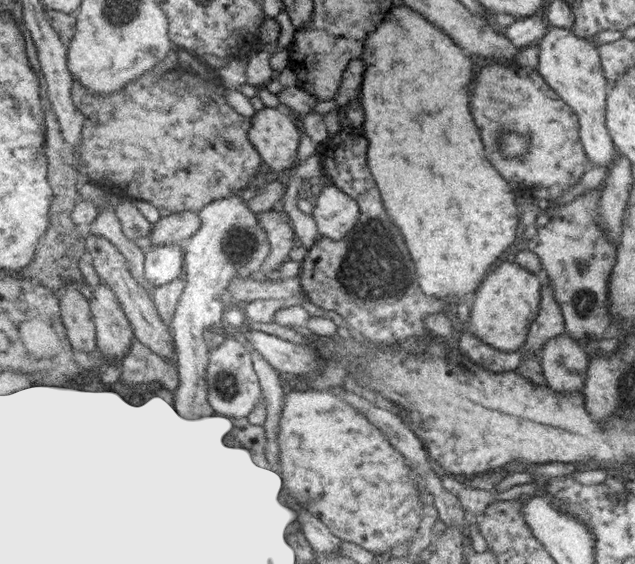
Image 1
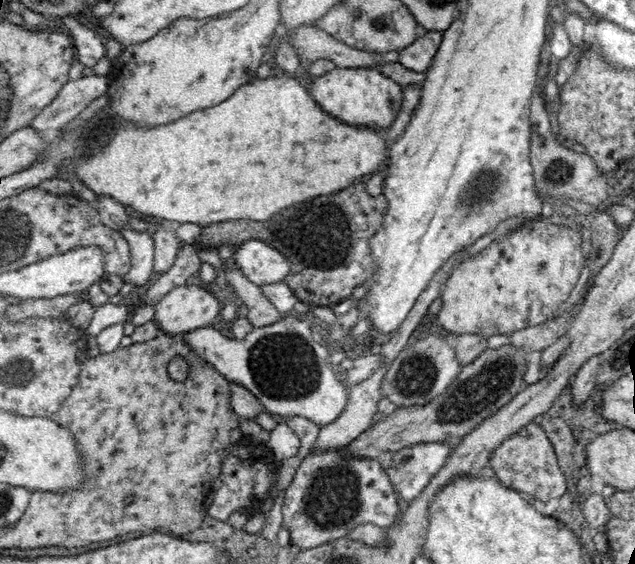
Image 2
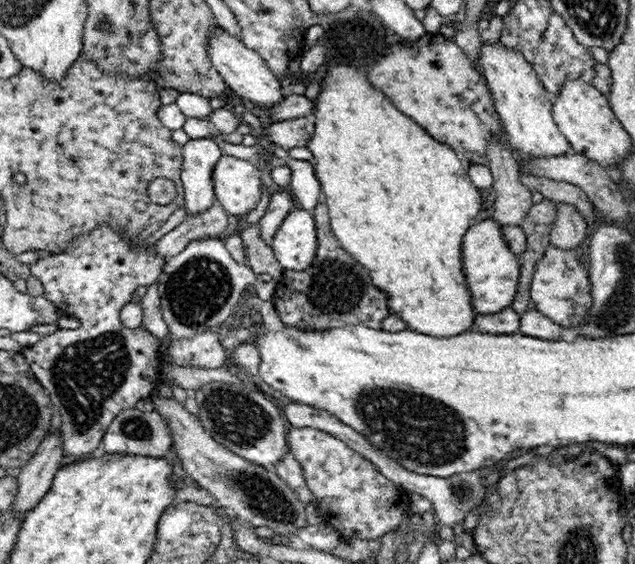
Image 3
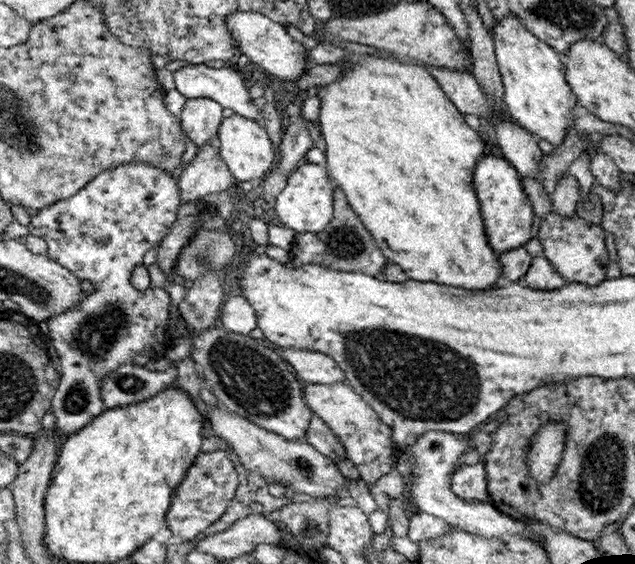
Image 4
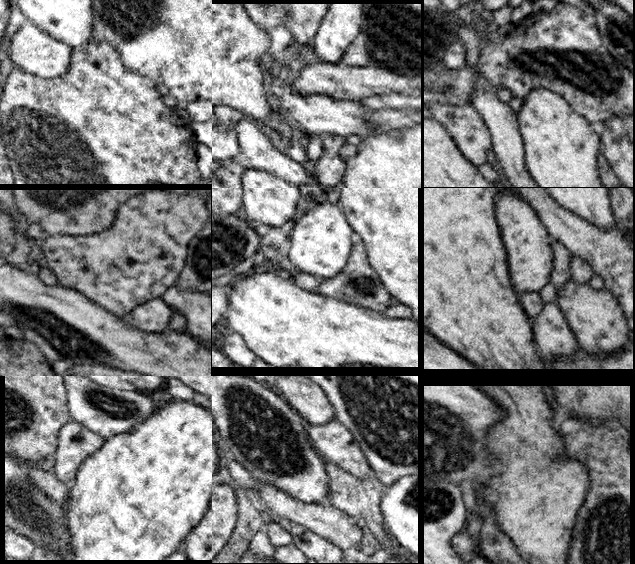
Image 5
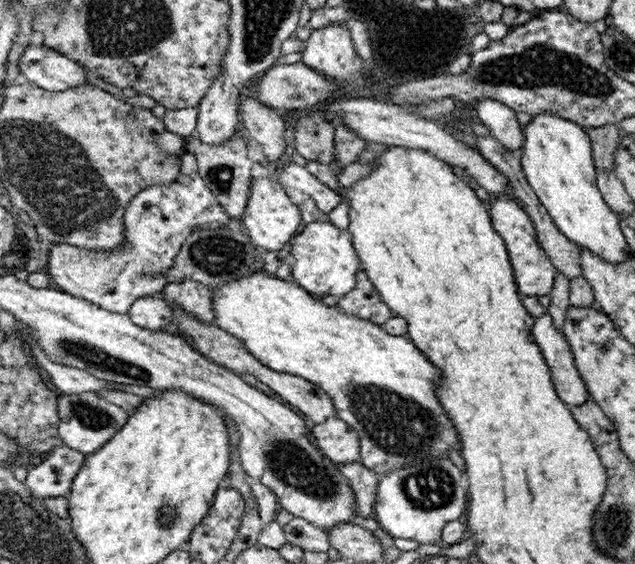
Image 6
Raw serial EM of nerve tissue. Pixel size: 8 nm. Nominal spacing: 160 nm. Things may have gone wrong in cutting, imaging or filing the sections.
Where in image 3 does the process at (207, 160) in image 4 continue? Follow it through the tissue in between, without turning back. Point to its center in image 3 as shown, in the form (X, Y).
(214, 221)

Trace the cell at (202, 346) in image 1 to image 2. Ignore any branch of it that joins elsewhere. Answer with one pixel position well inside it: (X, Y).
(281, 362)

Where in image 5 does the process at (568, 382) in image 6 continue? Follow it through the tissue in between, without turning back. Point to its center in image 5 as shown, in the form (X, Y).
(552, 336)

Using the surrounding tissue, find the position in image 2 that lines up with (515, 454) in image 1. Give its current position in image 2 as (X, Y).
(514, 109)

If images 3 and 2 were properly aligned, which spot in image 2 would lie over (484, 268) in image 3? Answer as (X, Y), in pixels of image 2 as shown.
(347, 89)

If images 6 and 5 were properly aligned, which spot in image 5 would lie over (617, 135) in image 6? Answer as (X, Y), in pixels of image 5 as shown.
(621, 132)

